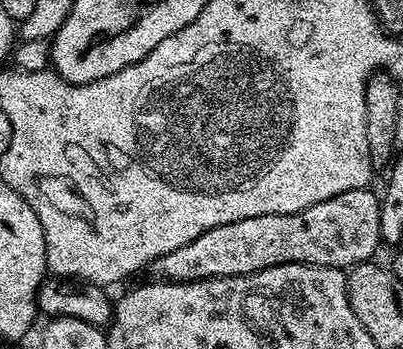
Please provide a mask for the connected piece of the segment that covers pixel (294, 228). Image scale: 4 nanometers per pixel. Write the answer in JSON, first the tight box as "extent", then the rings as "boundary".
{"extent":[149,188,382,283],"boundary":[[[358,188],[357,190],[343,191],[339,195],[335,195],[333,198],[327,199],[325,202],[315,203],[311,207],[307,207],[299,213],[289,213],[285,215],[263,215],[247,218],[245,220],[235,221],[229,224],[223,224],[217,226],[207,232],[201,234],[201,236],[195,238],[195,240],[187,243],[185,246],[178,247],[177,250],[171,251],[169,254],[162,256],[159,259],[155,259],[149,266],[150,271],[154,271],[158,276],[158,279],[172,282],[172,283],[187,283],[193,280],[206,280],[213,277],[225,277],[225,276],[244,276],[247,273],[259,272],[262,269],[272,268],[275,265],[283,264],[315,264],[329,266],[330,268],[342,268],[348,269],[356,266],[357,264],[366,263],[370,261],[377,248],[382,245],[380,238],[380,204],[379,196],[376,193],[371,192],[372,189]]]}

